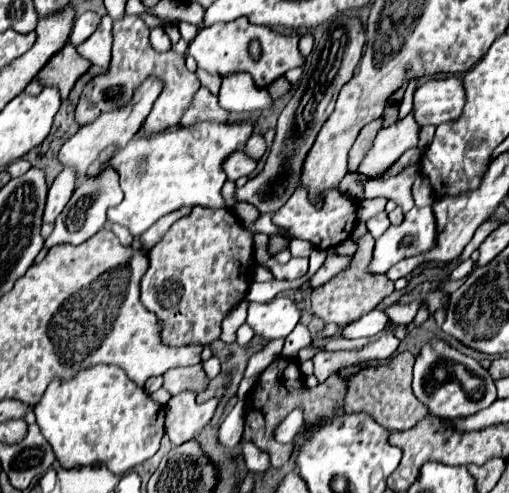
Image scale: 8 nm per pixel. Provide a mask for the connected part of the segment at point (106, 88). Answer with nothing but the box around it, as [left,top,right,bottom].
[77,16,199,136]

